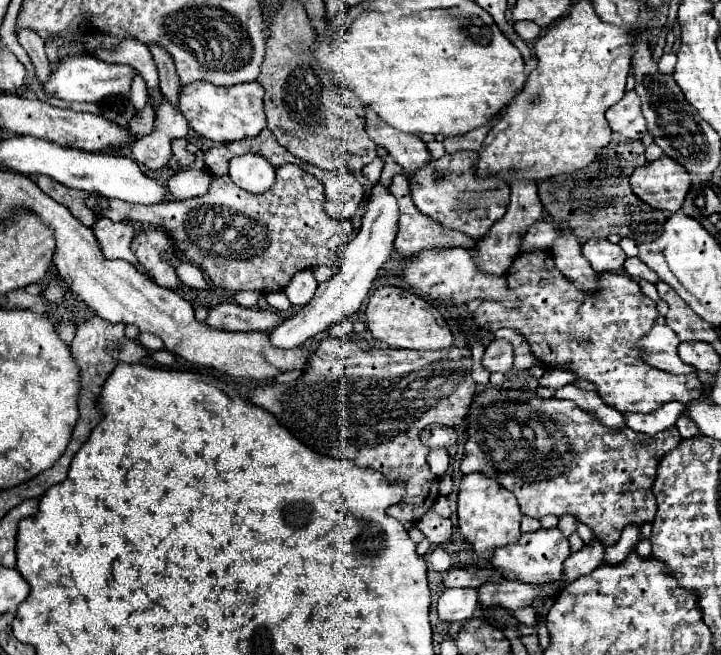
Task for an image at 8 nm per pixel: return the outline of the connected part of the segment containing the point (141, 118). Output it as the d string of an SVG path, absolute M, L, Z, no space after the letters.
M148 96L146 107L141 112L137 112L136 116L128 123L128 129L136 135L138 140L150 135L153 131L155 114L152 102L149 99L150 97Z

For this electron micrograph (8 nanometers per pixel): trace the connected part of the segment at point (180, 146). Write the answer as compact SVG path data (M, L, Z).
M174 139L172 141L172 159L170 159L170 167L188 167L194 163L194 153L190 153L186 149L186 139Z

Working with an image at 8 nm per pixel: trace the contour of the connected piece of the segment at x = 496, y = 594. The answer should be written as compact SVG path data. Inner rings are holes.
M502 581L502 583L484 583L480 591L480 605L502 605L508 611L518 611L524 607L530 607L540 587L534 583L522 583L522 581Z

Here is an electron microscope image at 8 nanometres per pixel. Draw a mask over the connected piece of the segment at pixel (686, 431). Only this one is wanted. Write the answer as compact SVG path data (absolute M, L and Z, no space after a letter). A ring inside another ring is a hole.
M682 413L682 415L680 415L680 419L676 421L676 427L678 427L678 431L680 431L680 435L682 435L682 437L698 435L698 427L694 425L694 421L692 421L686 413Z

